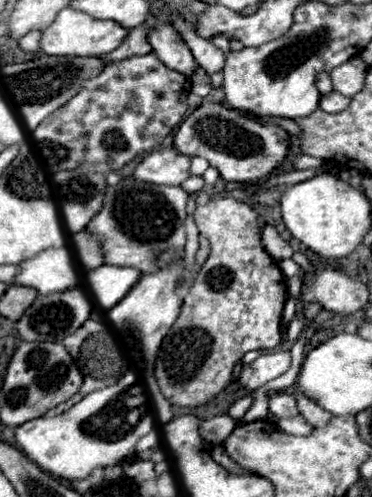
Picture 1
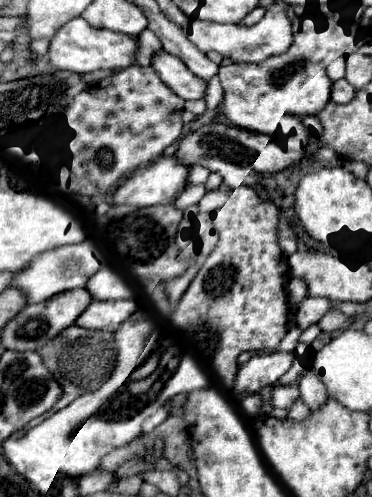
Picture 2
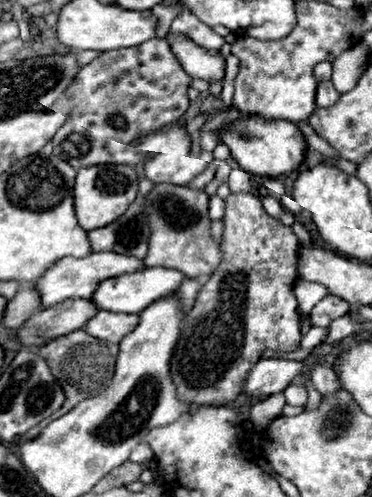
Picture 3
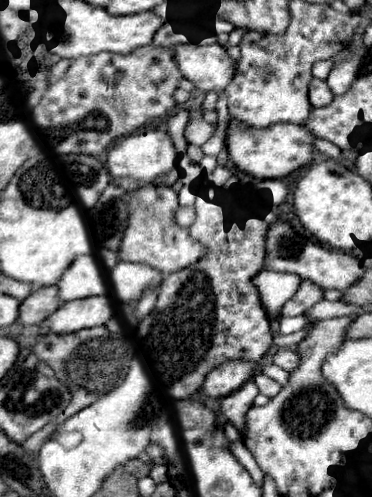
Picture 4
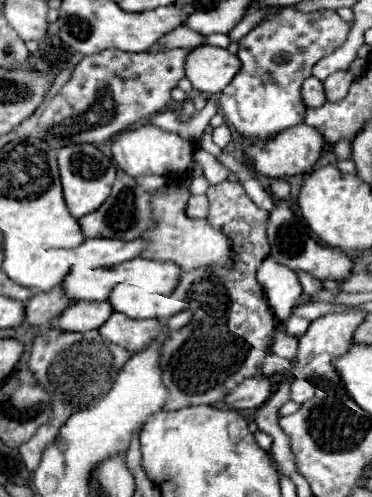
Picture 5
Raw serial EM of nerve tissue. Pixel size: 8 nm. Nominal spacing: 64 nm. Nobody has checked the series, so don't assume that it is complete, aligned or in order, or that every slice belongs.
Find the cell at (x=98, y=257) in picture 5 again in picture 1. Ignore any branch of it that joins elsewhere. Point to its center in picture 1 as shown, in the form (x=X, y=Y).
(x=57, y=270)

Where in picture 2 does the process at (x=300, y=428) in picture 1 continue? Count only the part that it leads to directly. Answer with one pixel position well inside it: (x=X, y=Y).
(x=298, y=412)

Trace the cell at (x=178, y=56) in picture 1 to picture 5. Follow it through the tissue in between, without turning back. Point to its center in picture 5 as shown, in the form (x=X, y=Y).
(x=210, y=69)

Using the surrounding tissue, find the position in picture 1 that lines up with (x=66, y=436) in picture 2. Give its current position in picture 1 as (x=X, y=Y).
(x=81, y=427)

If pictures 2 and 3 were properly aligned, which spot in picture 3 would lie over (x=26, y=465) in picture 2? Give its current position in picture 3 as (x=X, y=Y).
(x=38, y=464)

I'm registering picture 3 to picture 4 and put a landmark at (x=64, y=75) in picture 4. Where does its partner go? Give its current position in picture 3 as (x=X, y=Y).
(x=81, y=71)

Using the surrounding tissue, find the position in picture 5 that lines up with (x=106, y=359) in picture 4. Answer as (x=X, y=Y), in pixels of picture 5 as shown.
(x=96, y=364)

